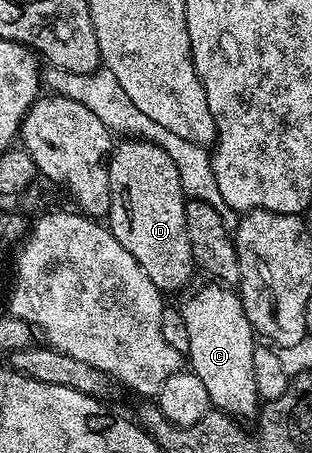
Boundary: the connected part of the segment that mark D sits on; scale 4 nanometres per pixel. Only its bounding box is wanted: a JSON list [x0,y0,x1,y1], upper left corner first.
[105,138,193,294]

